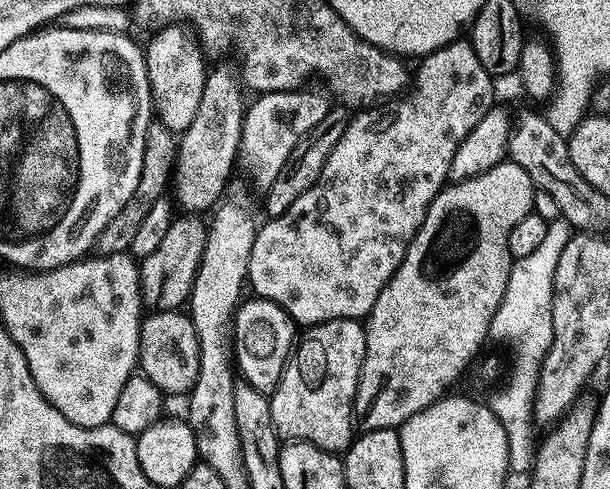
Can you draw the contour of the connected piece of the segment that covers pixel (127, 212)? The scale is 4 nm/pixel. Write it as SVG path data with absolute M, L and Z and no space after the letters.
M161 123L150 124L144 143L144 167L140 167L140 183L136 183L136 191L132 199L128 199L128 203L124 203L124 207L111 219L108 227L100 231L96 249L101 256L111 257L113 253L127 252L140 227L140 222L144 220L144 215L152 211L152 203L163 200L165 193L162 192L165 189L167 192L172 181L174 163L178 160L178 142L179 138L168 127L164 127Z

